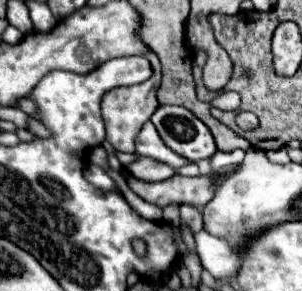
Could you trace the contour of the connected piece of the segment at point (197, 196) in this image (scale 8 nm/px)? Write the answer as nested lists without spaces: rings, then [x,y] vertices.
[[[224,168],[218,170],[210,176],[196,176],[196,178],[186,178],[186,176],[174,176],[172,180],[166,182],[156,182],[156,184],[146,184],[144,180],[134,180],[134,176],[124,174],[128,188],[144,198],[150,204],[156,204],[160,208],[178,202],[178,204],[196,204],[204,206],[212,200],[216,186],[220,184],[220,178],[230,174],[234,168]]]

